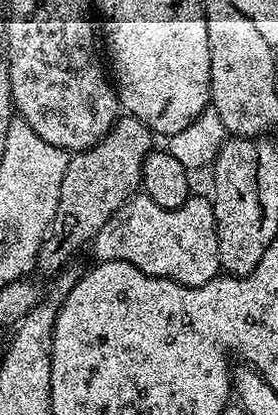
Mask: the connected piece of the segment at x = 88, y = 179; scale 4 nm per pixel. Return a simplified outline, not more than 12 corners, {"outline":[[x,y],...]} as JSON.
{"outline":[[118,117],[70,157],[37,253],[53,276],[138,193],[155,135]]}

